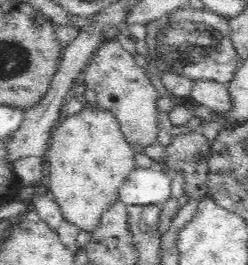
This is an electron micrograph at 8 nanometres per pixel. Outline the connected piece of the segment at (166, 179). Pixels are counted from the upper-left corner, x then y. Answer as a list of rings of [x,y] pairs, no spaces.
[[[135,166],[125,179],[119,199],[127,204],[163,204],[171,195],[171,176],[159,167]]]

